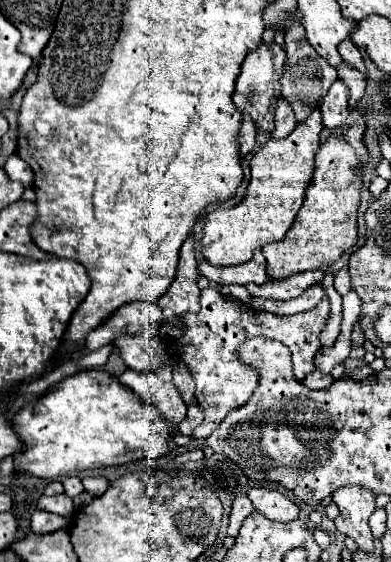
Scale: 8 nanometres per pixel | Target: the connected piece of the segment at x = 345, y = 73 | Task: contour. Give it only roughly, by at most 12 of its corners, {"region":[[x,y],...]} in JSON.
{"region":[[338,66],[338,76],[350,88],[350,110],[364,96],[366,78],[348,66]]}

